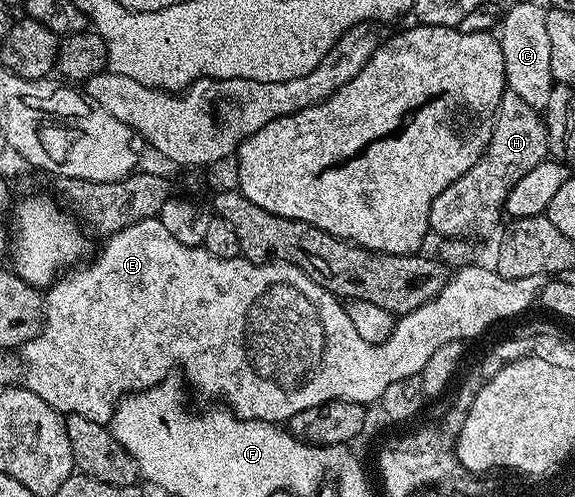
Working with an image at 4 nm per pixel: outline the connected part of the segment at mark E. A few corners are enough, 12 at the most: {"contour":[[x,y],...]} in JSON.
{"contour":[[157,217],[45,292],[24,385],[109,424],[182,367],[241,419],[377,404],[533,308],[457,268],[356,333],[296,265]]}

